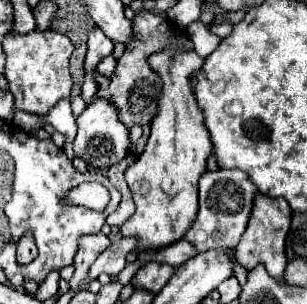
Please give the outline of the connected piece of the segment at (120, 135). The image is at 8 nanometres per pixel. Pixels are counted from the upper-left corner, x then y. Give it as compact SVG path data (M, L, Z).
M95 95L87 105L87 109L77 117L77 125L79 125L79 133L73 141L73 149L75 155L79 155L91 169L107 169L129 155L131 149L129 129L123 127L123 123L119 121L117 107L111 101Z

